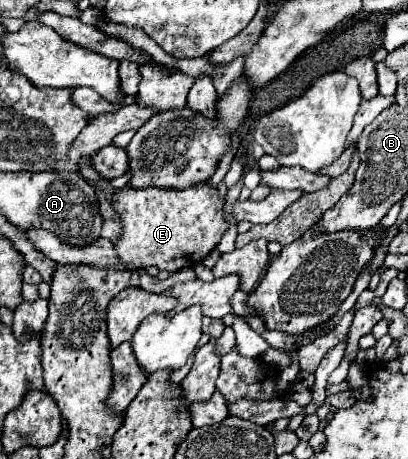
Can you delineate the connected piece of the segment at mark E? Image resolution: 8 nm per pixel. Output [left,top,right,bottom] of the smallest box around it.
[111,183,227,271]

